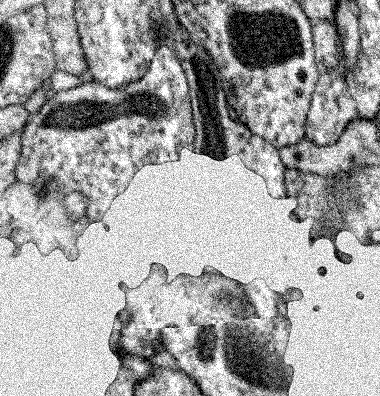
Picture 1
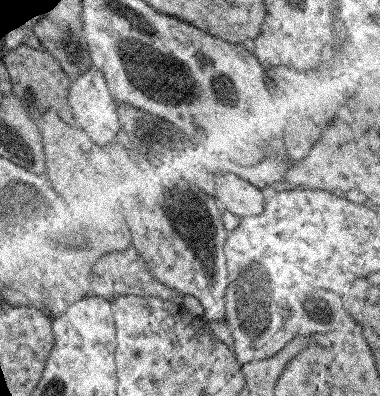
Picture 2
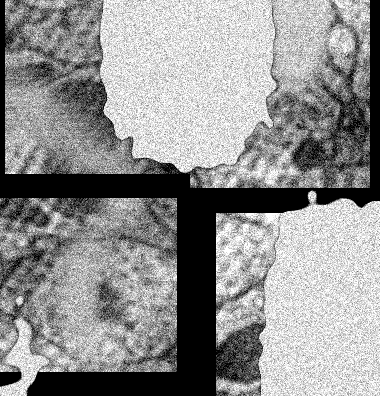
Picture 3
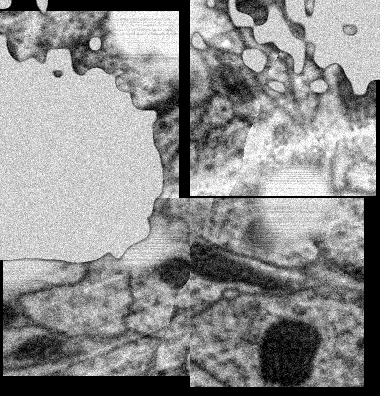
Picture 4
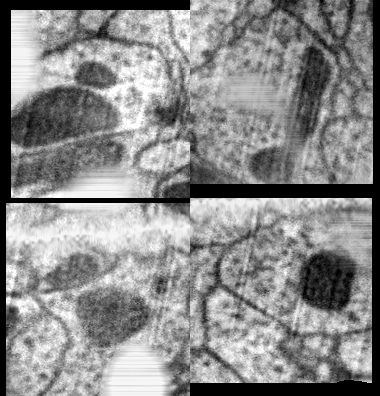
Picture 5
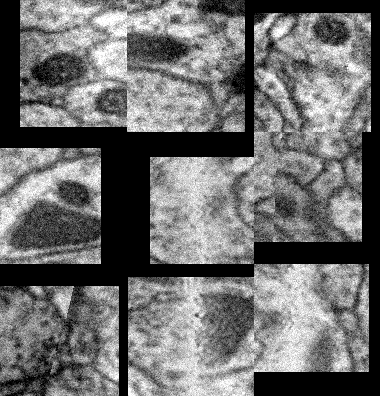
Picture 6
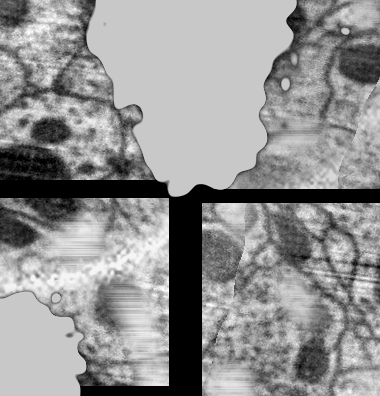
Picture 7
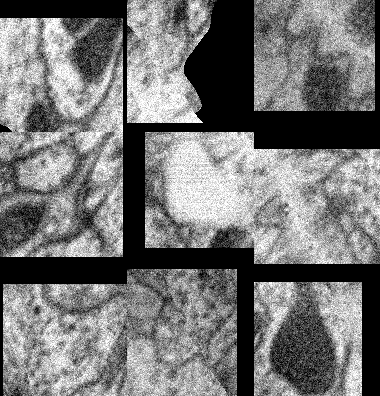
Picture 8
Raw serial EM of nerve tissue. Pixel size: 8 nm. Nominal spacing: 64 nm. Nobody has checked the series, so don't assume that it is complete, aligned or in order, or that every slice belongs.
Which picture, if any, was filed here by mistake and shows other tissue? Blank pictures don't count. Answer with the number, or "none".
none

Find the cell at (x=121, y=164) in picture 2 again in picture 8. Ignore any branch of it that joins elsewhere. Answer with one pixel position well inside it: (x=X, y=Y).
(x=200, y=392)

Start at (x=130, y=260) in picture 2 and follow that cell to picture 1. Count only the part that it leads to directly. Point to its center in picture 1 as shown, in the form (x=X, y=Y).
(x=359, y=145)

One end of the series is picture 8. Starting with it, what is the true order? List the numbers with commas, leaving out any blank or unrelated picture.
8, 6, 1, 4, 5, 7, 3, 2

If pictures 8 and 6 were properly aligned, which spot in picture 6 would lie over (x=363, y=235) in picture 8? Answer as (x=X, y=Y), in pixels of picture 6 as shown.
(x=263, y=354)

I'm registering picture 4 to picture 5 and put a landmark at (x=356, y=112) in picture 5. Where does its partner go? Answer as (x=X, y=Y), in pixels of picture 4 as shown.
(x=353, y=189)

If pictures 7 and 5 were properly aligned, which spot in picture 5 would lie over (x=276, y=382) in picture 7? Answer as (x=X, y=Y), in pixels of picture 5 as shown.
(x=268, y=133)

